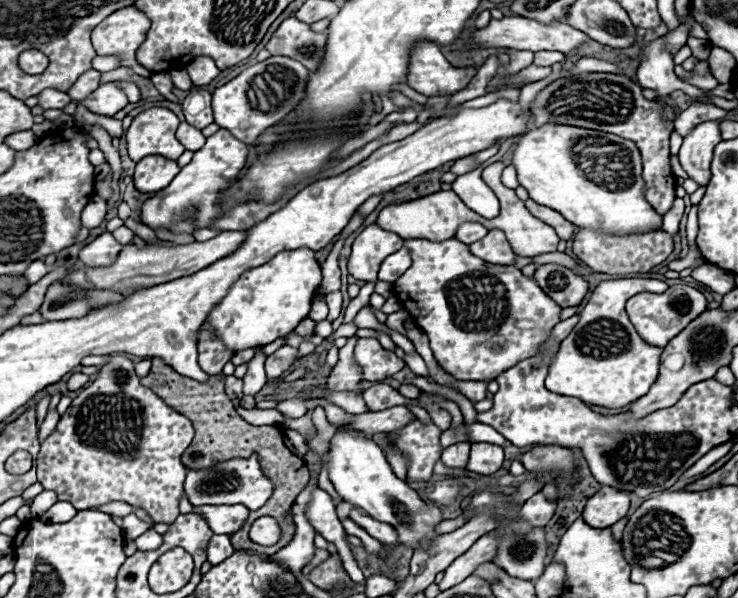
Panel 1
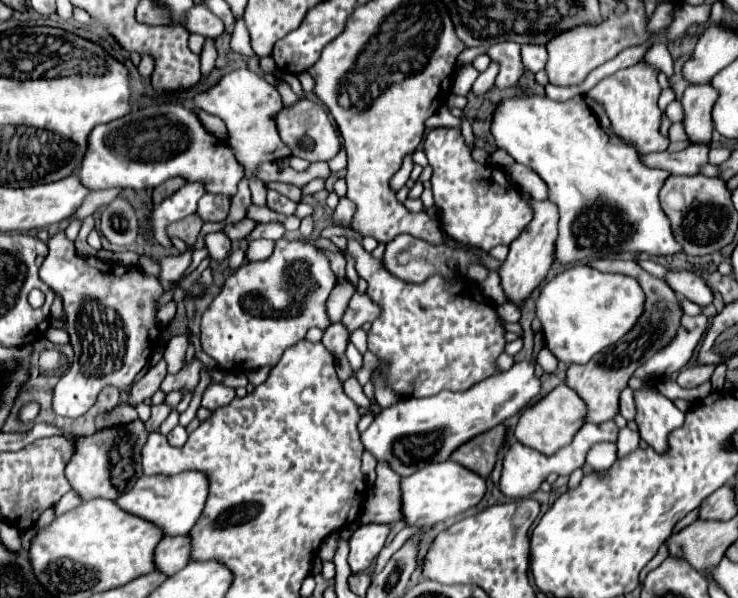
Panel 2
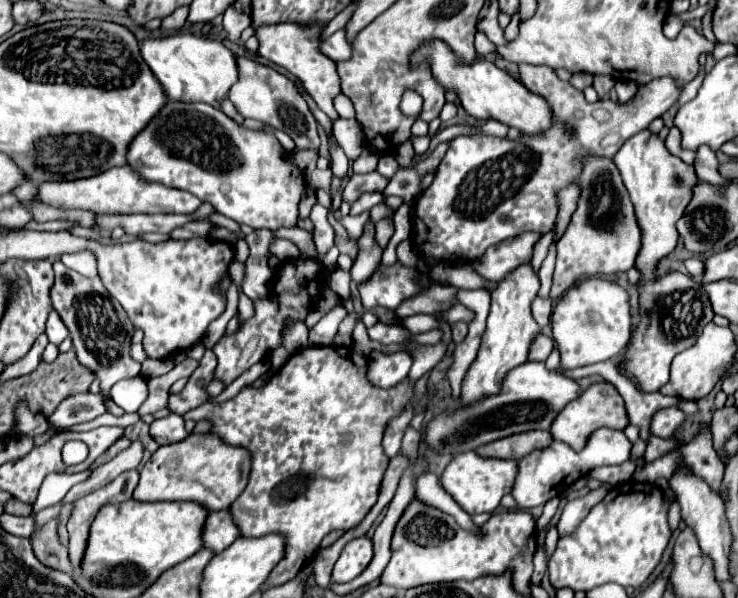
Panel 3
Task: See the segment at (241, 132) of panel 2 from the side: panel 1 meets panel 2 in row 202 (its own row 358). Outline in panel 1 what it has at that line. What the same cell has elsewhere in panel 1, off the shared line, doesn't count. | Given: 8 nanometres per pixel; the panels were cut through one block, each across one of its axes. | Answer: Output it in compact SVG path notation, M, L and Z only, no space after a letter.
M262 350L256 352L256 356L250 360L248 372L246 372L246 376L242 378L242 380L244 380L244 394L254 396L254 394L264 386L264 382L266 382L264 360L266 360L266 354L264 354Z

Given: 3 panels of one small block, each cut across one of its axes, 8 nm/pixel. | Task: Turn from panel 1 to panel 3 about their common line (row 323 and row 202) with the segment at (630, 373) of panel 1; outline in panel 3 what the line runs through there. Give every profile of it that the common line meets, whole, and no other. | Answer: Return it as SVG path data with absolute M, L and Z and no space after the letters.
M586 158L578 184L582 186L578 208L572 214L566 232L556 244L558 256L550 296L532 302L532 314L540 328L550 324L554 302L566 290L570 290L580 280L580 276L608 276L616 272L626 272L634 266L638 254L640 232L634 220L634 208L614 162L610 158Z

